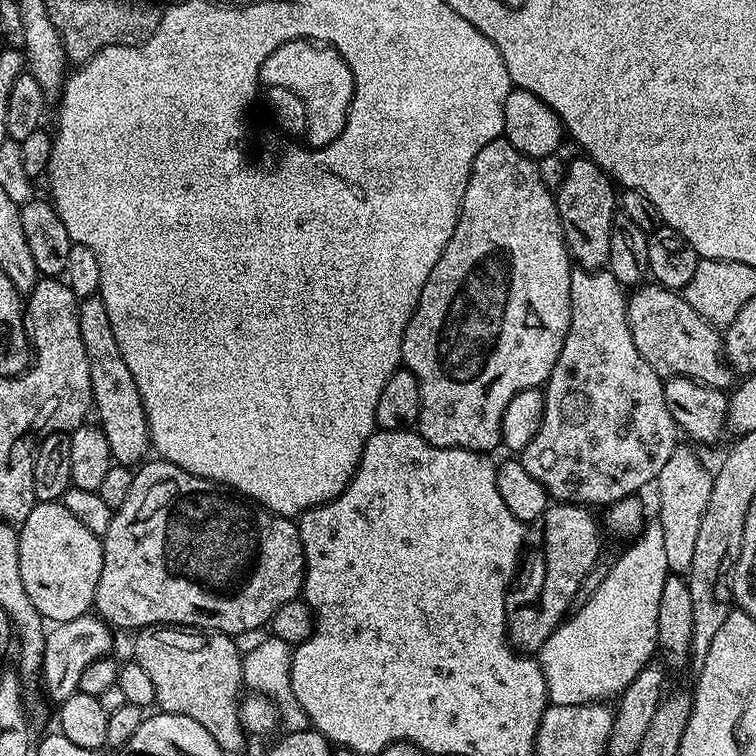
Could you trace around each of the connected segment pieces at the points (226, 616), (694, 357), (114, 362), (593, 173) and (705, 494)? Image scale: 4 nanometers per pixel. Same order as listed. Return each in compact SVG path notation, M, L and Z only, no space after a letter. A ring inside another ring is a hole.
M159 458L149 459L135 469L130 494L126 502L122 502L122 506L113 511L110 530L106 530L102 543L102 574L98 578L94 608L100 619L116 630L132 627L139 630L153 626L187 626L192 630L227 632L233 638L240 638L243 632L252 632L263 624L265 627L271 621L274 610L278 610L278 606L286 602L297 599L304 587L304 547L295 519L278 516L268 508L249 500L247 496L241 496L222 484L215 484L213 480L190 474L168 460Z
M645 282L633 292L636 293L628 296L630 334L634 338L634 346L638 346L638 354L642 354L646 362L650 362L650 366L660 377L685 376L717 390L728 390L733 387L734 372L722 355L721 333L707 320L703 320L694 310L694 306L690 306L690 302L684 299L679 291L663 288L661 284L655 282Z
M99 295L81 299L79 305L78 331L82 334L82 346L86 346L94 412L95 415L100 415L98 427L106 434L106 442L110 442L115 463L139 465L149 455L147 452L152 448L152 435L148 429L142 398L138 394L138 388L134 386L134 374L130 374L130 369L126 367L122 350L118 350L118 341L114 339L110 317L106 315L106 306L100 301Z
M579 159L568 164L562 186L555 189L556 209L560 215L569 257L579 267L600 270L610 258L610 226L618 211L618 192L612 177L593 160Z
M678 444L662 466L654 481L658 496L657 520L662 523L662 538L665 539L665 567L673 575L686 576L694 558L695 539L701 526L702 514L710 500L713 489L713 473L706 470L699 458L684 444Z

